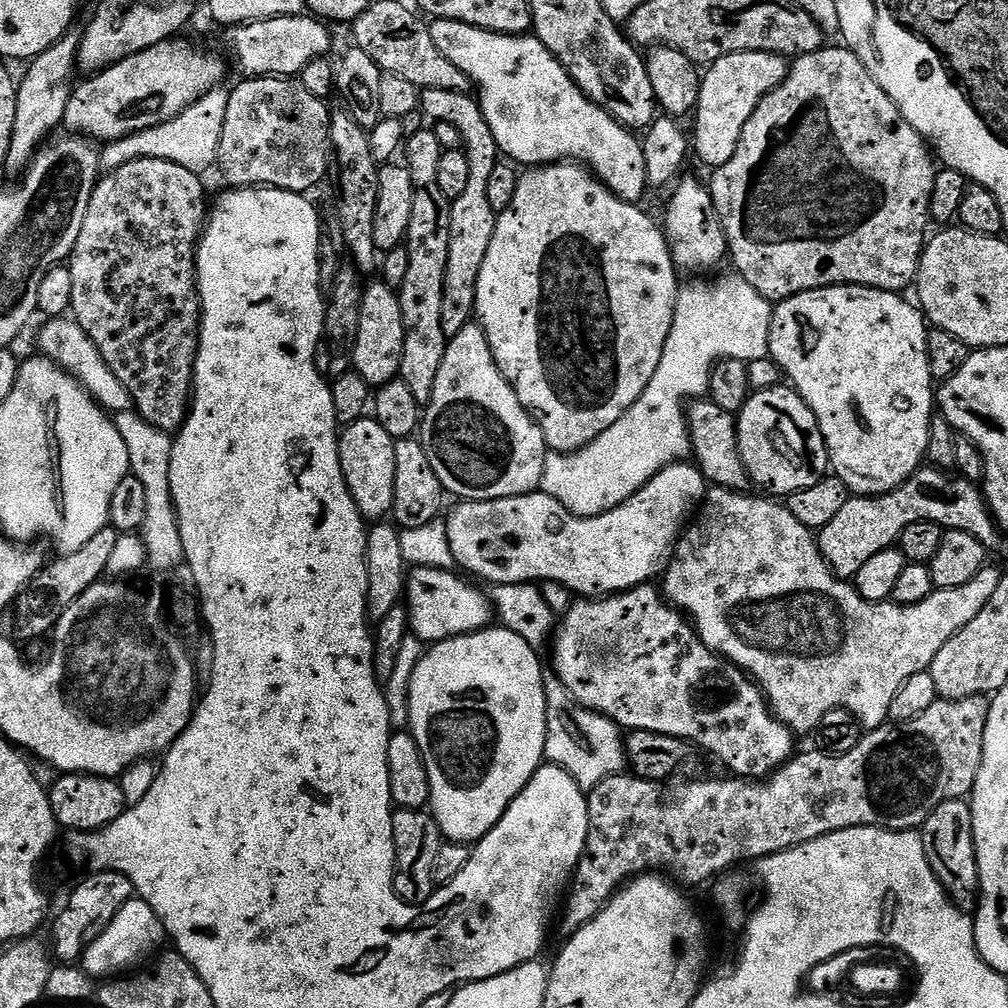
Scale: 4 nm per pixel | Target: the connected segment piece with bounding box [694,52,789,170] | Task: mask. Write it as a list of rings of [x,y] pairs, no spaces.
[[[769,52],[726,54],[726,58],[718,58],[718,62],[707,65],[694,113],[695,159],[697,156],[708,170],[726,166],[726,162],[734,158],[734,150],[738,150],[738,138],[742,138],[742,130],[746,122],[750,122],[750,114],[754,114],[766,94],[773,92],[784,81],[788,66],[789,61],[785,57]]]

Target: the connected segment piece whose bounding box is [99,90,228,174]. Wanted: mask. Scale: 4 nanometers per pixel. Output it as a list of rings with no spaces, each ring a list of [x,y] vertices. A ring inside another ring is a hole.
[[[227,91],[207,92],[201,100],[194,102],[194,106],[182,110],[178,118],[170,118],[170,122],[162,122],[162,126],[105,143],[99,149],[100,167],[105,173],[110,173],[118,166],[126,166],[126,162],[134,162],[138,158],[166,158],[166,162],[178,162],[178,166],[186,166],[186,170],[205,174],[218,164],[218,146],[222,126],[226,126],[227,106]]]

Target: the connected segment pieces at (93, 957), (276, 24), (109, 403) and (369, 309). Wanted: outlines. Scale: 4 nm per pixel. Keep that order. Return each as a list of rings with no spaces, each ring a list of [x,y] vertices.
[[[134,898],[126,902],[118,914],[114,914],[114,922],[110,922],[110,926],[106,926],[106,930],[102,930],[102,934],[98,934],[98,938],[94,938],[94,942],[84,951],[82,967],[93,981],[104,982],[135,969],[139,960],[147,961],[147,956],[165,940],[166,933],[158,914],[150,910],[146,901]]]
[[[311,14],[272,17],[233,27],[232,56],[248,78],[258,76],[299,77],[300,71],[310,62],[325,59],[332,48],[332,32],[323,19]]]
[[[51,317],[40,330],[38,336],[39,351],[47,358],[54,361],[65,372],[73,377],[95,398],[98,405],[110,414],[127,412],[133,409],[129,391],[115,377],[110,370],[101,352],[89,335],[75,322],[75,320],[63,317]]]
[[[383,282],[369,283],[365,287],[362,310],[354,336],[356,345],[352,348],[351,367],[357,374],[366,378],[366,382],[373,386],[389,384],[399,377],[404,345],[404,323],[397,289]]]

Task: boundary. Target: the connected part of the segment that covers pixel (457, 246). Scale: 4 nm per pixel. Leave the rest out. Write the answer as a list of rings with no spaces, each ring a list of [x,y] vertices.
[[[423,89],[420,92],[419,111],[425,112],[432,122],[450,122],[458,130],[462,151],[470,164],[470,178],[466,190],[452,201],[450,210],[450,258],[446,258],[446,286],[442,294],[442,330],[450,338],[458,334],[467,324],[473,323],[476,315],[476,287],[478,270],[482,270],[482,261],[486,250],[490,250],[490,238],[494,238],[494,226],[497,213],[490,206],[490,174],[494,166],[501,163],[502,153],[494,134],[490,131],[490,122],[480,109],[479,99],[475,95],[452,90]]]

